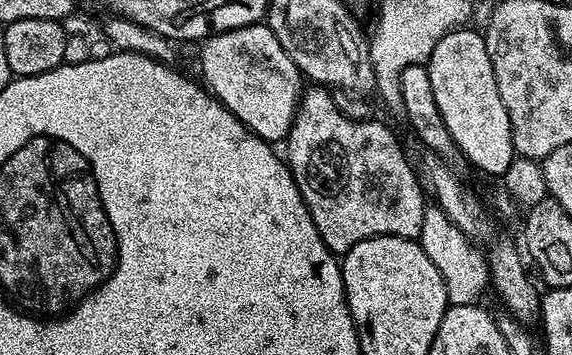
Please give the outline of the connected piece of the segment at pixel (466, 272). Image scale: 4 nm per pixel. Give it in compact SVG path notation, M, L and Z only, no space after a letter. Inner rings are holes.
M437 207L427 208L424 215L424 227L417 240L422 246L424 255L432 259L440 279L444 279L446 300L450 305L473 305L481 302L482 292L490 285L490 262L487 254L473 245L471 238L444 211Z

